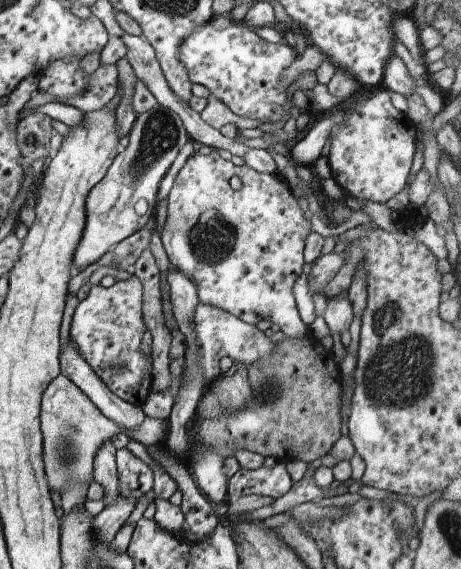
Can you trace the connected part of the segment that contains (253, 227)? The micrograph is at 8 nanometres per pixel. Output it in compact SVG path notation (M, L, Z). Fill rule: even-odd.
M214 149L210 154L200 156L200 154L191 155L186 163L180 168L173 186L168 195L167 216L160 235L160 240L164 246L164 250L170 259L171 265L176 266L176 270L180 270L194 286L198 293L199 302L207 304L207 306L213 306L221 308L224 312L229 312L232 316L240 318L245 323L256 325L260 320L264 320L264 317L270 318L272 323L278 324L282 332L286 337L300 340L304 338L304 335L310 333L308 325L304 324L302 317L300 316L297 302L293 293L294 282L302 275L302 266L304 266L304 248L306 244L306 237L311 233L310 221L304 218L304 212L302 208L298 206L296 198L294 198L291 189L288 186L288 182L283 178L276 178L273 174L260 174L252 168L248 168L246 163L243 166L236 166L231 161L222 159L222 156L218 154L218 151ZM232 178L238 178L242 184L238 190L232 189Z

